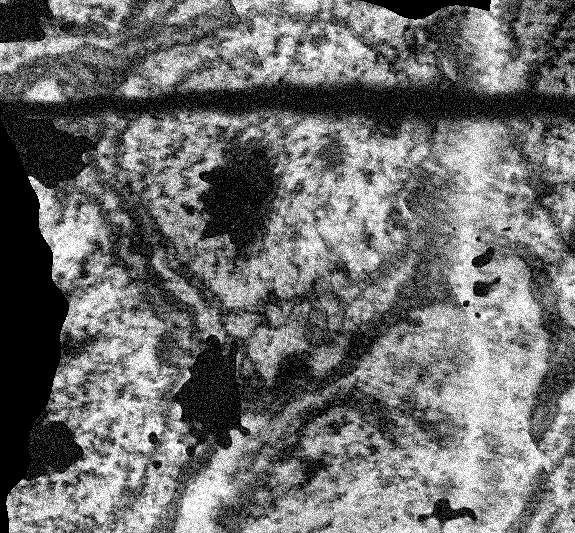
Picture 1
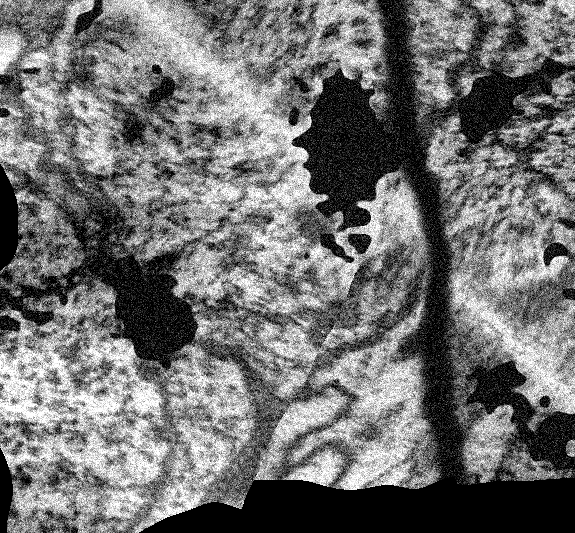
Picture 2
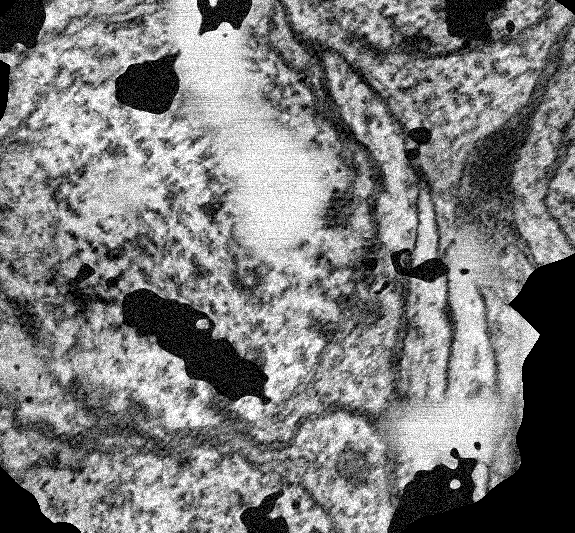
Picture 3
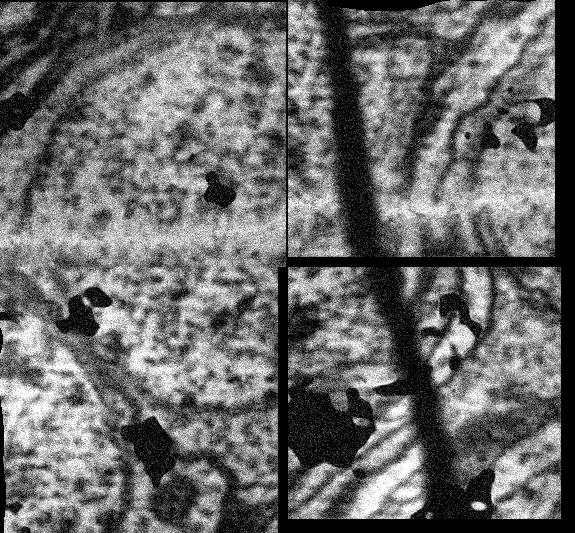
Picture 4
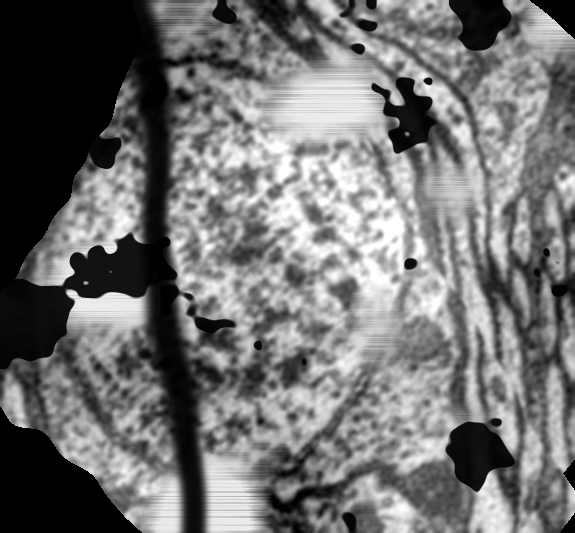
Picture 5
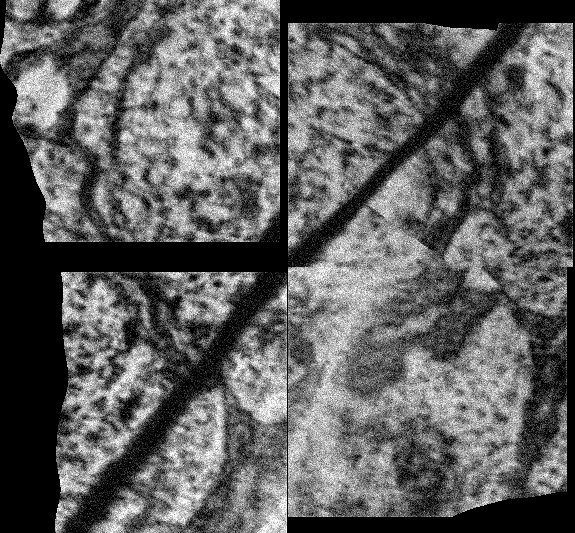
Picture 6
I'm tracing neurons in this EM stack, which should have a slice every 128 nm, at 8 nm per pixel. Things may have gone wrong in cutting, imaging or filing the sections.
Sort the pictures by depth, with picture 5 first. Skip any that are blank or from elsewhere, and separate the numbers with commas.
5, 4, 3, 2, 6, 1

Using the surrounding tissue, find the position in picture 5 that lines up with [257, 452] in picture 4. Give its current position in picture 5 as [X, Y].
[384, 426]

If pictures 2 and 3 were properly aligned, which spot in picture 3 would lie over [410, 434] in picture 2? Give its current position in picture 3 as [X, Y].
[504, 353]

